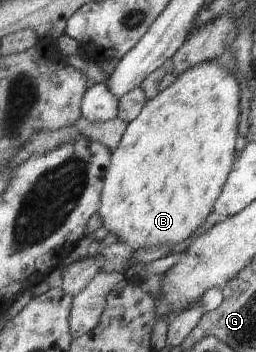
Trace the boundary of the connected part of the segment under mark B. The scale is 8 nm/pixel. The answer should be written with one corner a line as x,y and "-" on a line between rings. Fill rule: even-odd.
225,60
200,63
195,67
189,68
185,73
177,75
177,80
169,88
160,91
153,99
147,100
140,114
132,122
127,123
123,137
120,139
116,150
111,153
111,161
103,182
101,203
97,210
102,218
104,228
108,232
116,234
118,242
126,243
129,247
133,248
134,252
162,245
170,247
190,238
206,222
206,219
210,216
210,212
214,211
214,203
222,192
223,186
226,184
228,175
232,170
233,160
238,152
234,145
239,135
240,89
239,82
228,71

